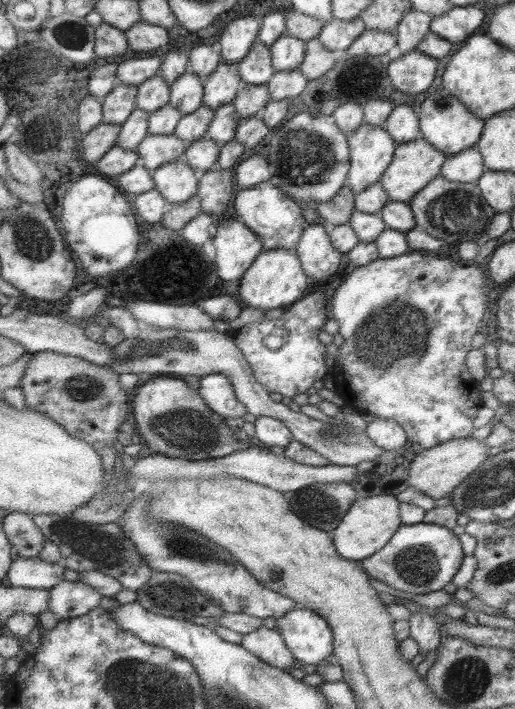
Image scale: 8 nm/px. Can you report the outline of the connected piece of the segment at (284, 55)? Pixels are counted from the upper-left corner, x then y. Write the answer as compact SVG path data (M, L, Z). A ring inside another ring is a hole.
M284 33L270 47L272 64L276 71L299 69L306 54L307 43Z

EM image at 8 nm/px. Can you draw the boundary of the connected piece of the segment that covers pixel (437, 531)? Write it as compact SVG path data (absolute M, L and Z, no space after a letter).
M426 522L401 524L394 536L376 554L360 561L371 578L385 582L395 589L412 594L442 590L452 581L465 557L462 544L452 529Z

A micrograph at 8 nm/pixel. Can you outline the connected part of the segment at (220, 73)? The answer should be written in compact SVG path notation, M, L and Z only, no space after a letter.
M222 61L203 85L203 104L219 109L220 106L233 102L238 89L243 85L239 73L239 63Z

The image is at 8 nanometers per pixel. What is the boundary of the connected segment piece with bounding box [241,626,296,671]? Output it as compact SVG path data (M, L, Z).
M261 626L254 632L245 634L242 637L241 645L264 663L285 671L292 668L296 661L292 652L286 646L280 631L276 628L268 629Z

